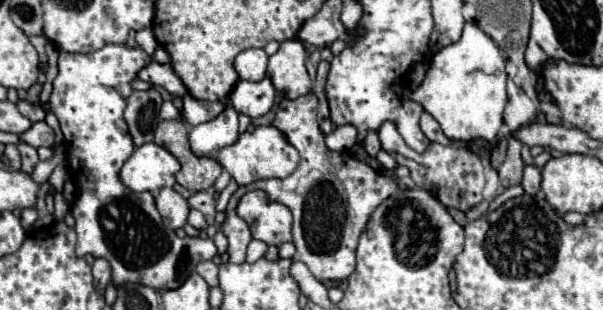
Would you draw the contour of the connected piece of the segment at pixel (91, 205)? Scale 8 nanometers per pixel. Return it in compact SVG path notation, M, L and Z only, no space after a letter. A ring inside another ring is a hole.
M115 45L115 53L99 49L93 53L59 51L57 77L53 79L51 111L59 119L65 143L69 143L69 163L73 179L79 181L79 195L71 203L77 233L77 257L93 255L109 261L113 285L139 283L155 291L179 289L197 263L213 259L217 247L211 239L179 239L173 229L161 225L161 215L151 193L131 191L121 183L119 171L133 153L133 141L123 121L131 81L151 63L151 57L137 47Z

